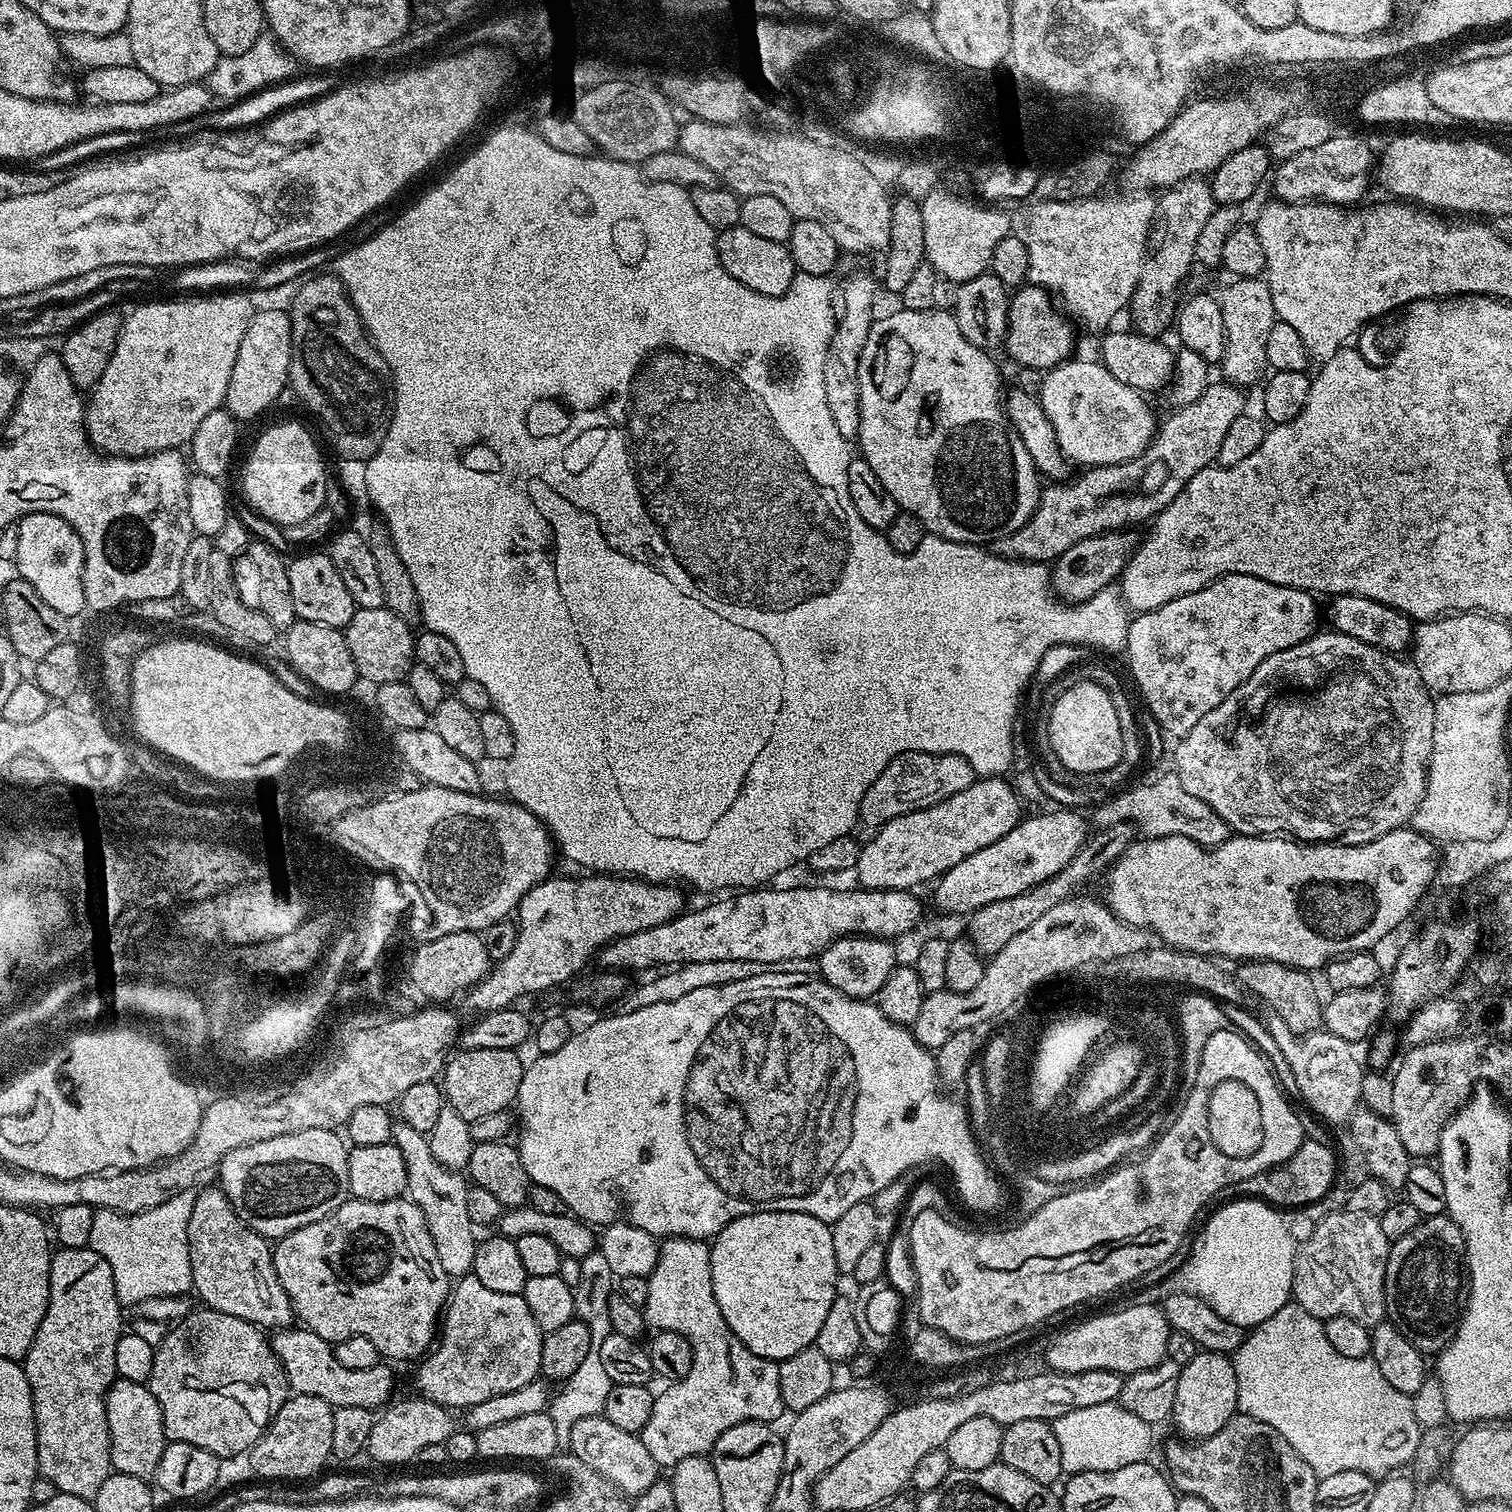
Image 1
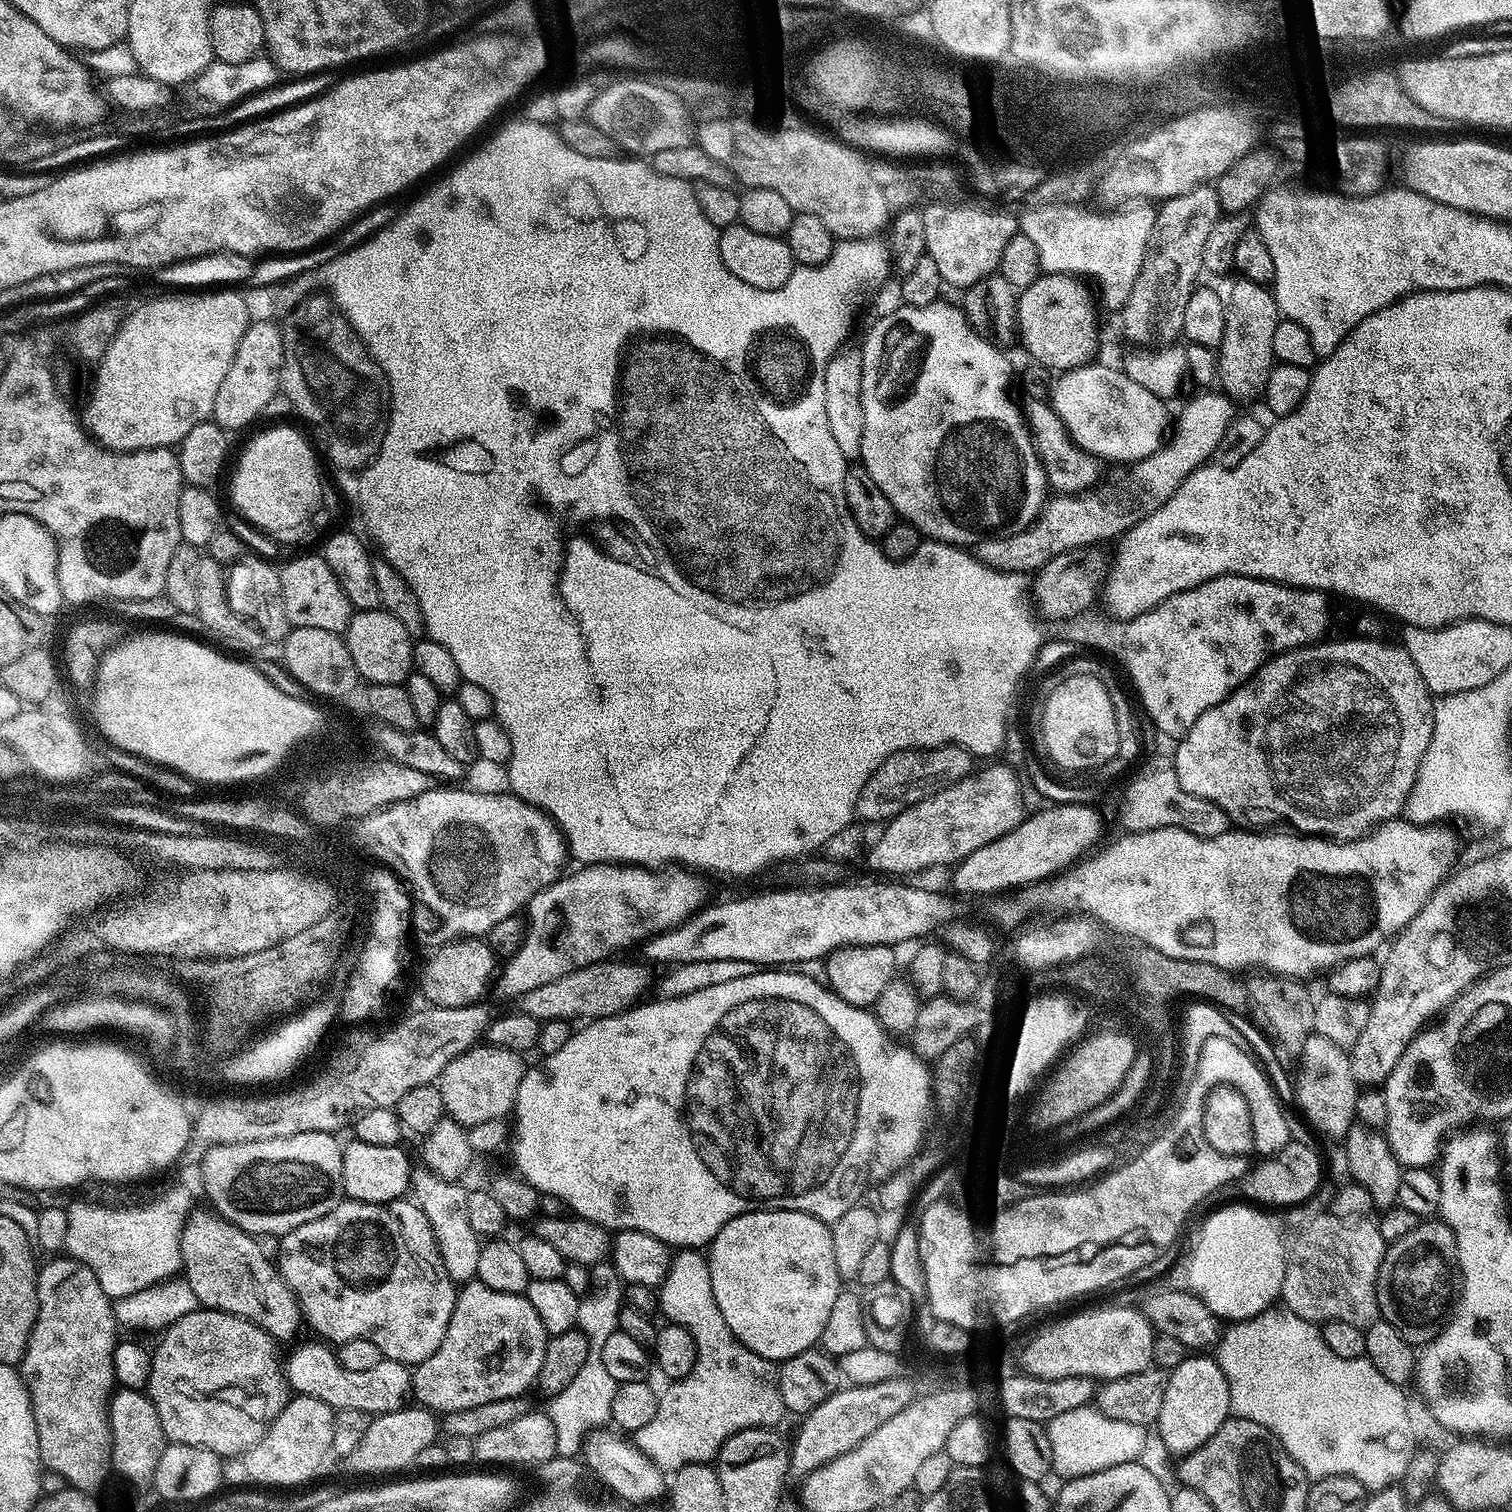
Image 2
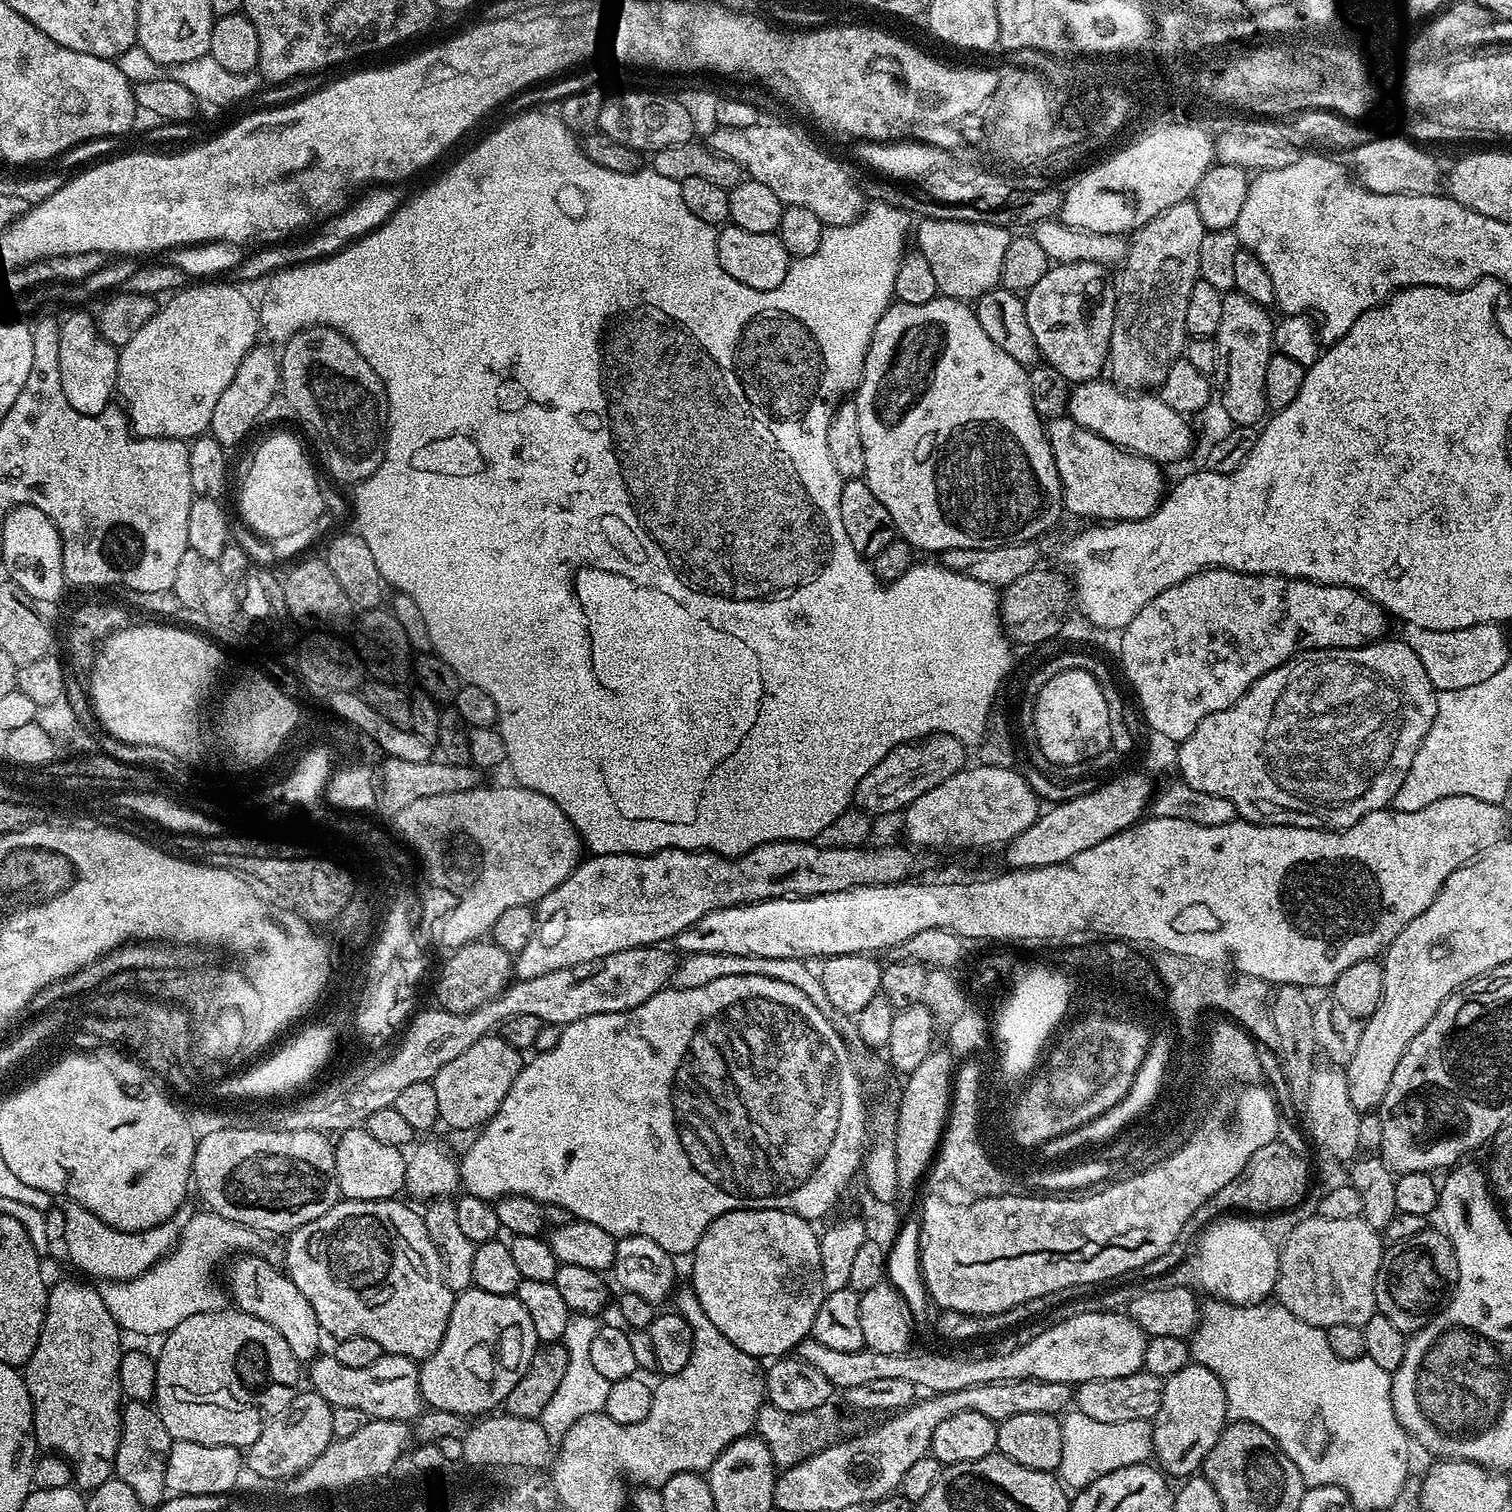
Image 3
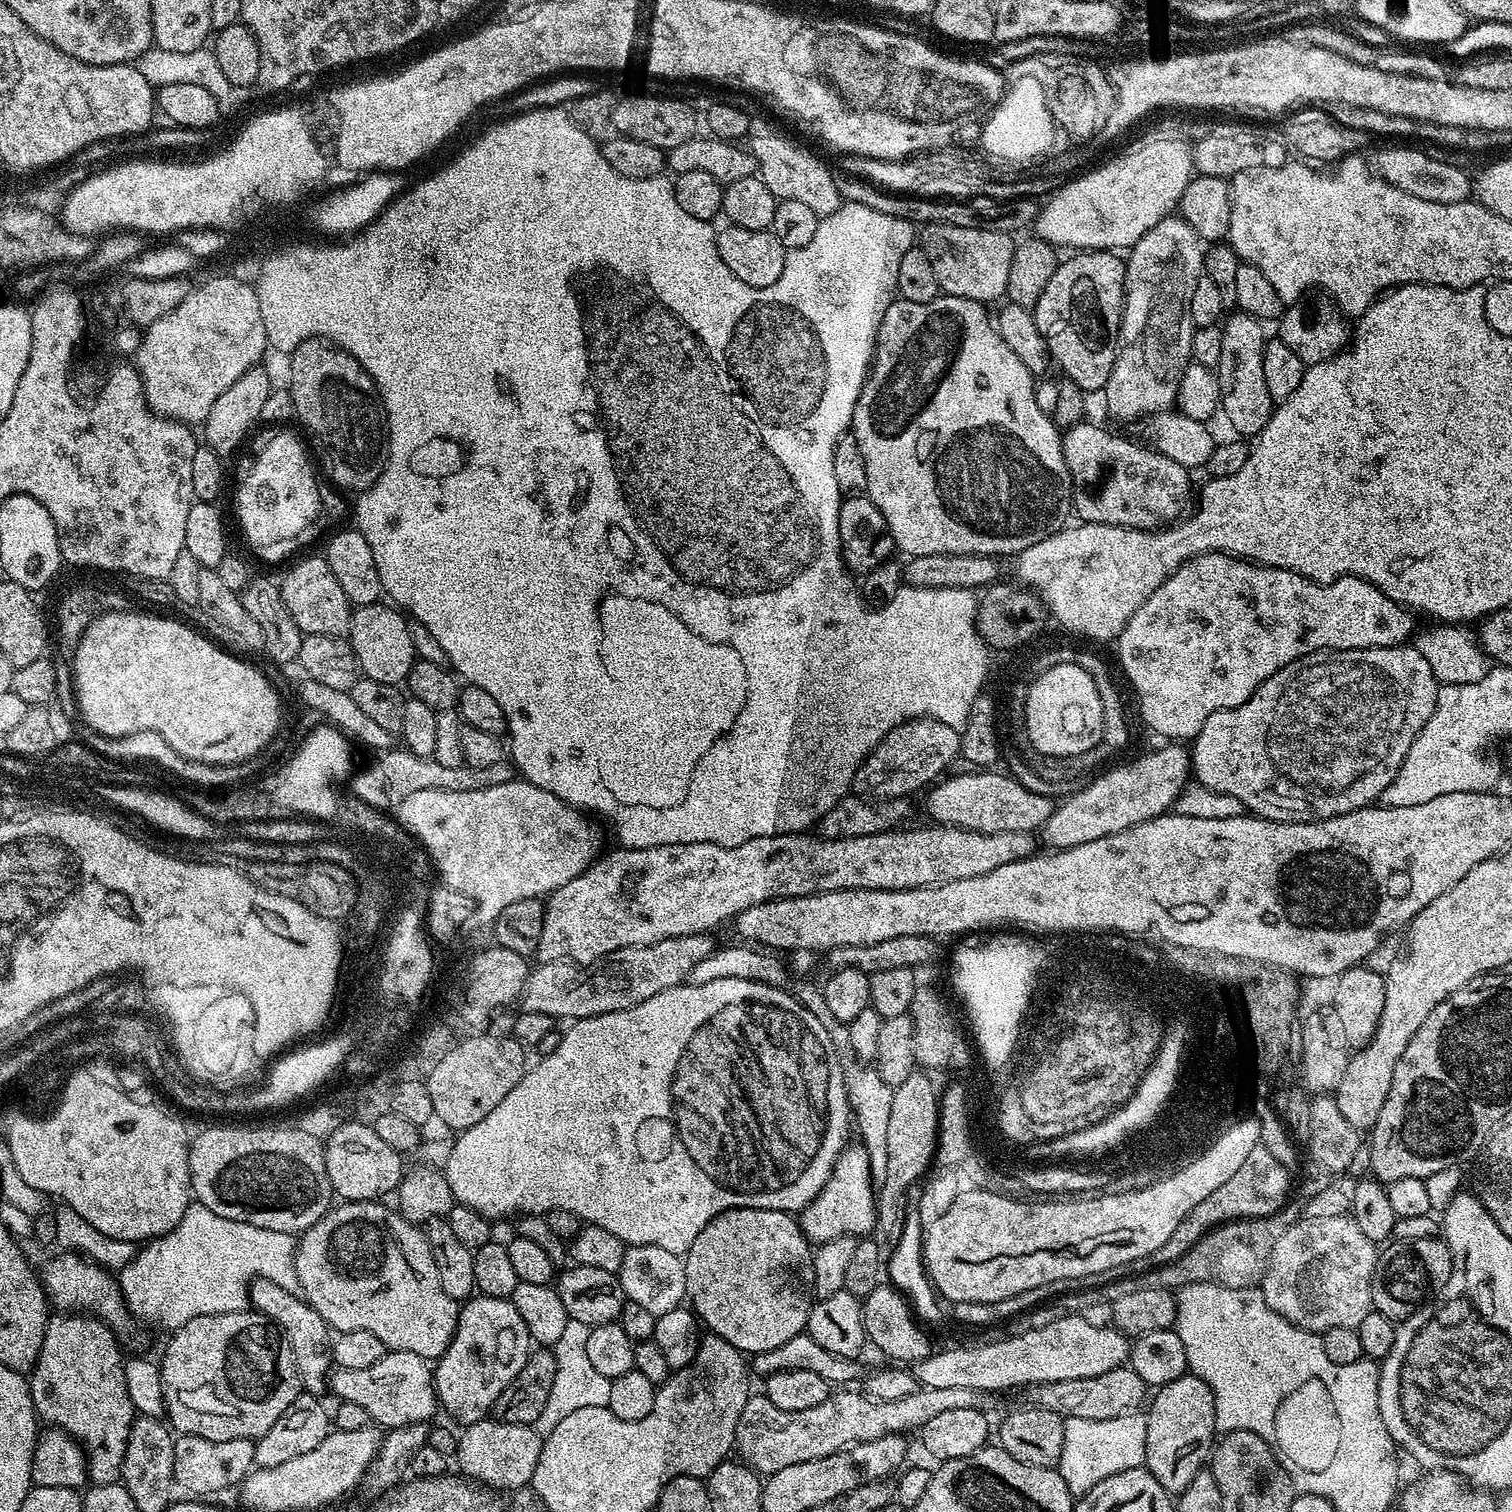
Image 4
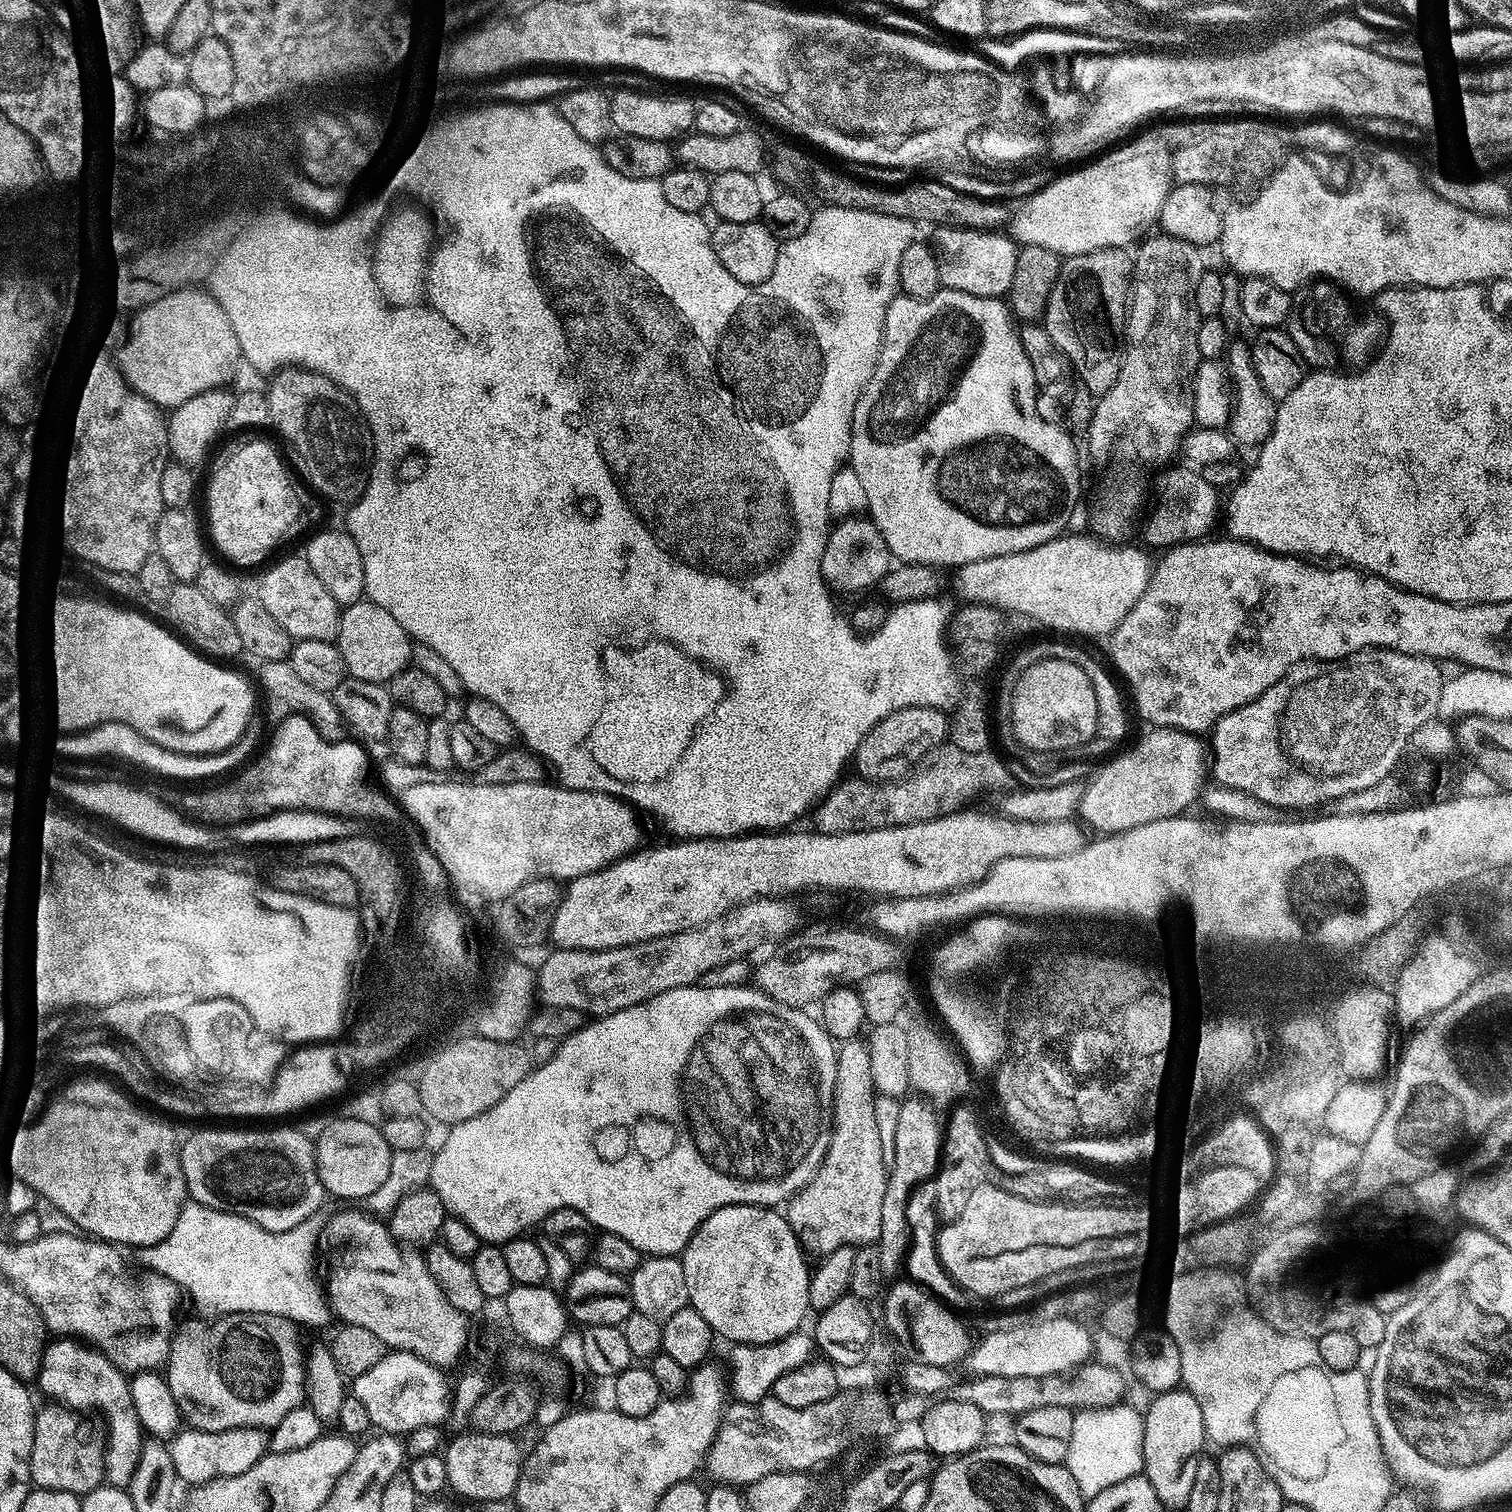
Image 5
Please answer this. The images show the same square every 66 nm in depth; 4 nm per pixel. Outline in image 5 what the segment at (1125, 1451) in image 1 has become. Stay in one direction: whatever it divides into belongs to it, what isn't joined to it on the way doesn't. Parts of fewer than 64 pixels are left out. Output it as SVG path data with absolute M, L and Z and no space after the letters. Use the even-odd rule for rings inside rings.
M1111 1408L1077 1411L1066 1433L1066 1447L1066 1467L1074 1474L1074 1482L1078 1482L1078 1490L1086 1498L1102 1494L1102 1490L1144 1471L1142 1448L1124 1444L1124 1412L1114 1412Z

